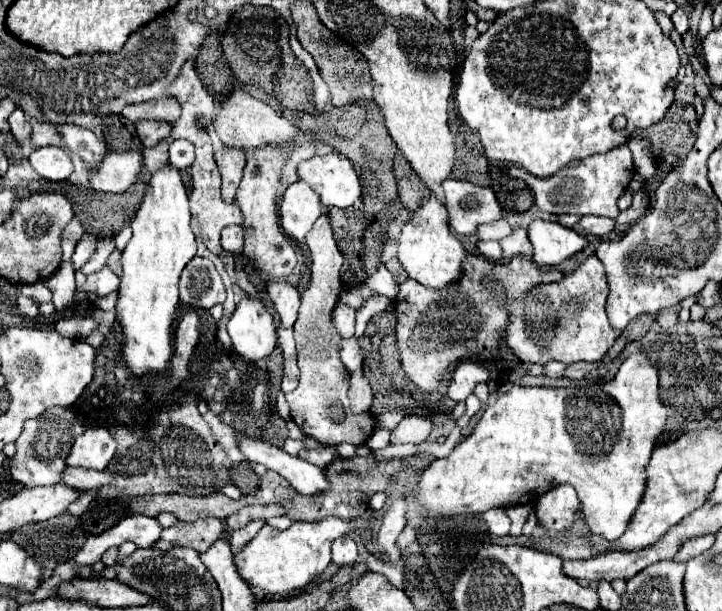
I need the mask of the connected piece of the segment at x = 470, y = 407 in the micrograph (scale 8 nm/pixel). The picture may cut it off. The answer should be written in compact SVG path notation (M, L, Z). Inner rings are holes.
M471 394L467 400L465 400L465 414L457 420L457 426L459 428L463 428L463 426L467 426L471 420L473 420L473 416L477 414L481 410L481 402Z

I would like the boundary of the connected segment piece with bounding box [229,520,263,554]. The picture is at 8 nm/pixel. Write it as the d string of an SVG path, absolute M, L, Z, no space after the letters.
M251 522L247 528L241 528L241 530L235 530L231 532L231 538L229 538L229 546L231 546L231 552L237 554L237 550L241 550L243 544L251 542L251 538L257 534L257 530L263 526L263 522Z

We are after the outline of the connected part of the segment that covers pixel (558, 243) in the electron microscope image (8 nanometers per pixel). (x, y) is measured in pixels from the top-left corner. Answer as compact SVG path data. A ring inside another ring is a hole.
M535 220L529 226L529 240L533 244L533 260L537 266L549 268L559 266L589 244L587 236L551 220Z

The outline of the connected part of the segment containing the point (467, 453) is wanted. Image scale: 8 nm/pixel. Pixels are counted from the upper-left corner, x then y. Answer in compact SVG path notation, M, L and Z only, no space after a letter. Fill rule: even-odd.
M641 352L631 354L621 364L617 376L605 384L589 384L585 388L513 386L485 408L475 430L459 442L447 458L429 464L419 476L411 496L421 508L425 508L429 526L437 528L439 518L481 514L489 508L509 508L515 504L533 504L547 490L559 484L571 484L579 496L579 512L589 530L607 540L617 540L625 532L643 498L645 466L653 454L657 438L663 434L665 420L667 408L659 398L659 370Z

